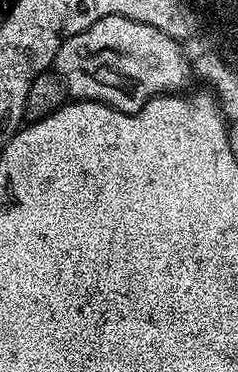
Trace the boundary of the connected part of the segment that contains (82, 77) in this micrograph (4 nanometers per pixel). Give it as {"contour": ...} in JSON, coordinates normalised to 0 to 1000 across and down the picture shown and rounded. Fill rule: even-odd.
{"contour":[[[445,46],[282,108],[239,137],[223,185],[273,223],[303,263],[420,272],[500,304],[576,304],[630,261],[773,237],[794,199],[794,153],[786,159],[769,137],[765,118],[693,94],[693,83],[660,83],[660,73],[626,73],[538,46]]]}

